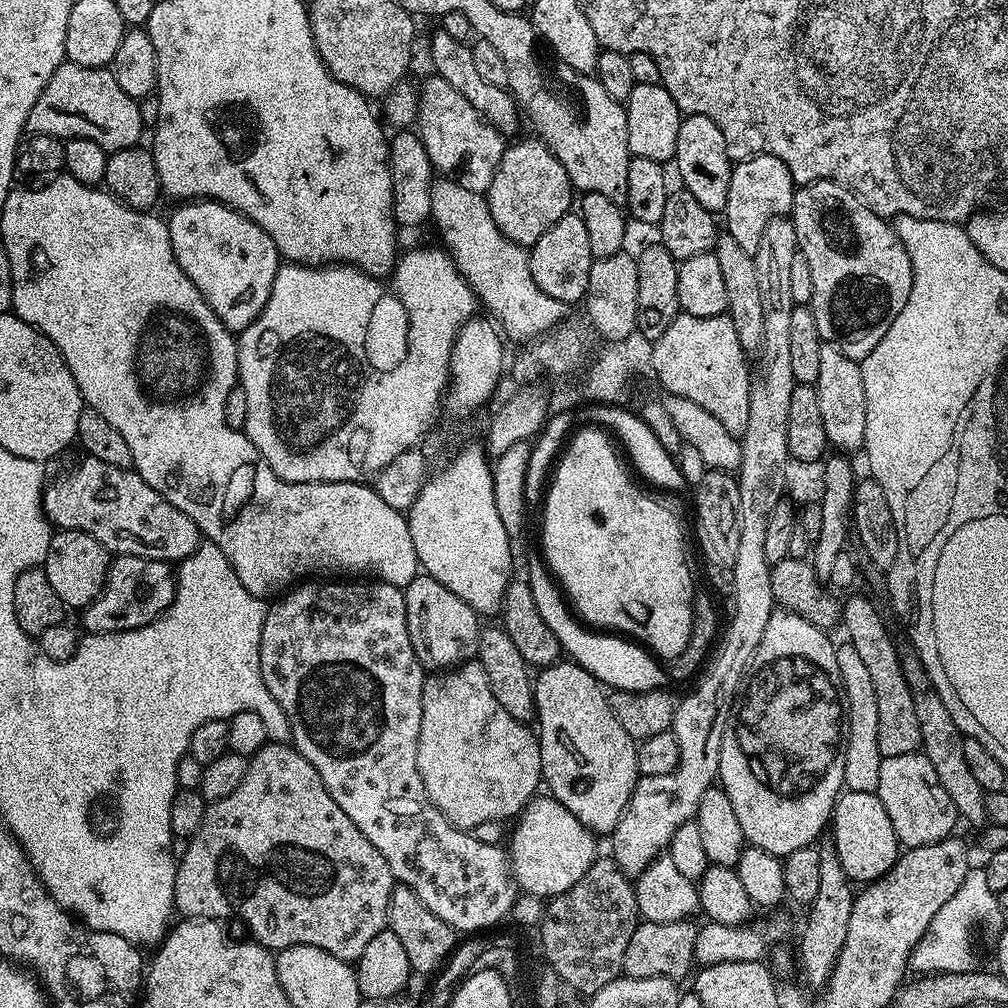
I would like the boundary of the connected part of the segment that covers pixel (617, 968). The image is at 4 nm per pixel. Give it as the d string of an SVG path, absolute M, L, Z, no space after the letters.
M601 855L590 866L590 870L586 870L586 874L582 874L582 878L578 878L578 882L570 886L570 890L547 901L544 918L538 927L540 944L548 959L547 967L557 972L567 987L569 984L574 991L581 992L584 998L590 998L598 990L602 990L602 986L610 986L610 982L620 979L624 971L626 946L630 946L630 937L641 920L633 881L616 865L611 855Z

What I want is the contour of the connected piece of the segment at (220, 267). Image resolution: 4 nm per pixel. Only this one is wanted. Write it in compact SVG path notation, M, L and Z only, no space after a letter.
M197 198L173 208L176 209L166 216L166 223L178 266L232 333L246 331L262 314L282 263L274 238L238 210L216 200Z

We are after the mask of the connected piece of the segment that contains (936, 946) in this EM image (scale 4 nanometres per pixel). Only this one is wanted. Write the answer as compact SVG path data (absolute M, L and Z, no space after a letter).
M969 867L962 886L950 898L950 902L942 905L942 910L934 914L934 922L922 934L918 946L914 946L910 961L913 969L917 968L920 974L935 974L937 972L970 972L977 967L976 948L972 945L972 935L979 924L1001 923L1002 909L990 890L987 874L983 867Z

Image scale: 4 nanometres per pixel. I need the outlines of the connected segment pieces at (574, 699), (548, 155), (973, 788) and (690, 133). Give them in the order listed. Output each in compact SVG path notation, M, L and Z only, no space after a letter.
M557 662L549 668L539 669L534 687L535 719L540 720L538 739L542 754L542 780L546 788L548 784L547 791L593 834L610 834L618 826L634 794L636 781L641 777L636 757L637 741L633 740L630 734L626 734L626 730L622 730L622 722L618 722L614 714L612 701L605 686L582 666L573 662Z
M539 138L524 140L521 144L509 143L502 154L502 162L494 174L486 193L490 215L498 230L524 249L533 244L558 222L574 204L574 189L566 166Z
M908 650L900 657L902 674L906 674L906 686L910 686L910 694L914 698L914 711L918 714L918 726L922 730L922 742L920 747L926 758L930 758L930 766L938 774L938 782L942 782L946 794L950 794L950 802L954 802L957 813L964 816L972 824L983 825L987 812L986 795L984 788L978 786L970 765L966 762L966 750L964 749L965 735L960 727L950 718L950 710L946 710L946 702L938 694L938 690L932 685L930 674L920 661L920 655L915 650Z
M685 115L678 130L678 146L674 157L676 172L680 175L683 191L694 194L706 210L713 214L723 213L726 206L726 194L730 194L730 178L734 161L726 150L726 138L722 138L722 130L710 122L705 116Z

